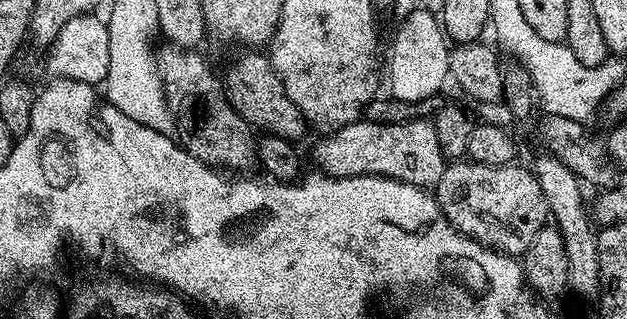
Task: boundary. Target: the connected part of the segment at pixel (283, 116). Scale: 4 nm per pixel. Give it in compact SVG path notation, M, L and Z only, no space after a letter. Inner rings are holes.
M249 49L237 59L234 67L223 71L223 86L225 94L231 97L233 107L249 122L258 132L266 135L298 141L305 135L307 124L299 105L287 97L281 79L273 70L272 62L265 53L258 53Z

